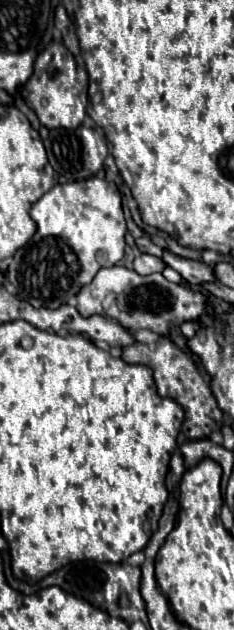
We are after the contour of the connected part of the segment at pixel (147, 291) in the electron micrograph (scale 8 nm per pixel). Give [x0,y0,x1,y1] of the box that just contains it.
[77,266,213,336]

